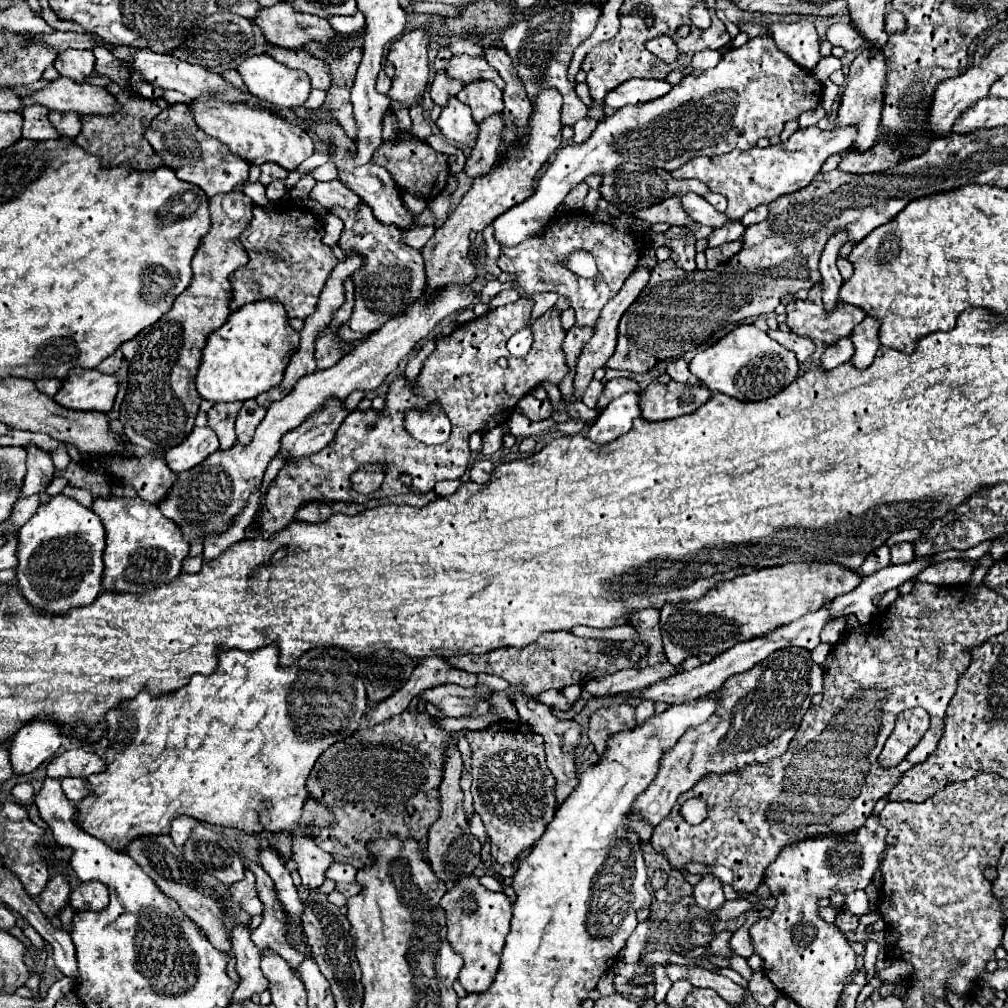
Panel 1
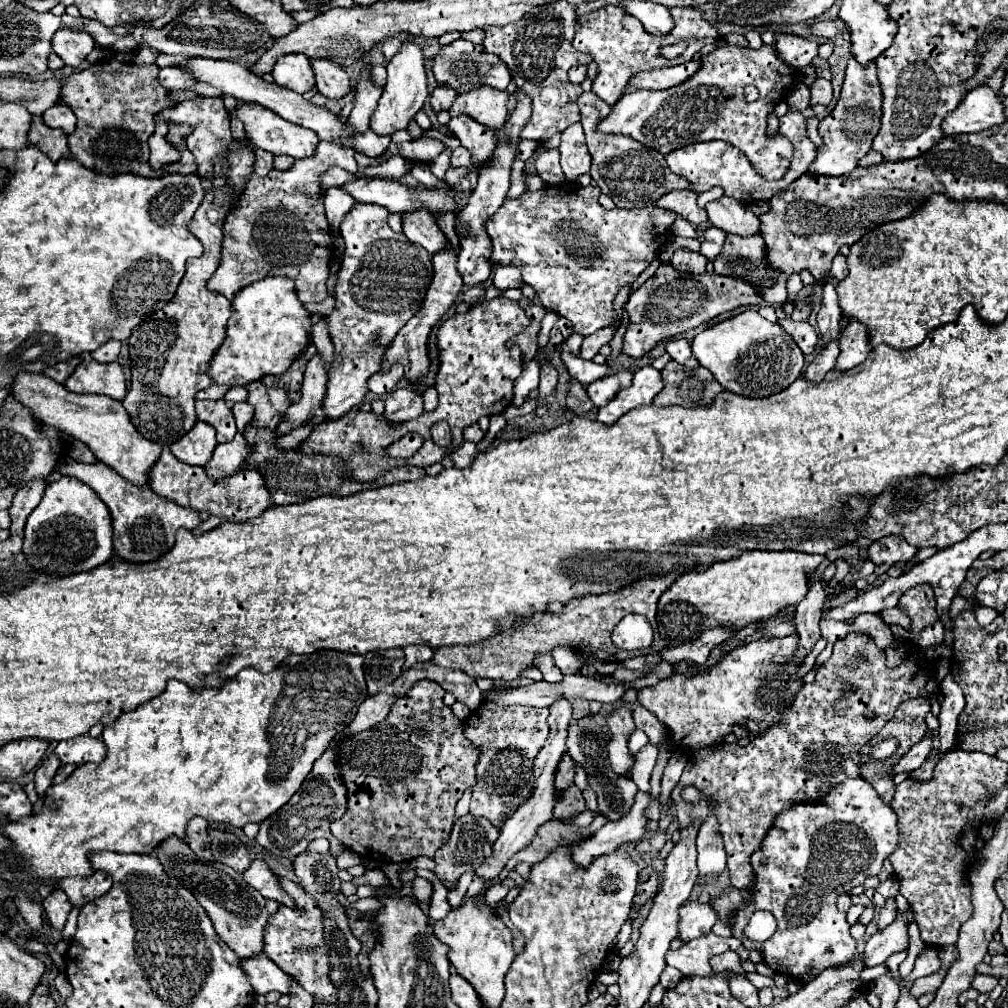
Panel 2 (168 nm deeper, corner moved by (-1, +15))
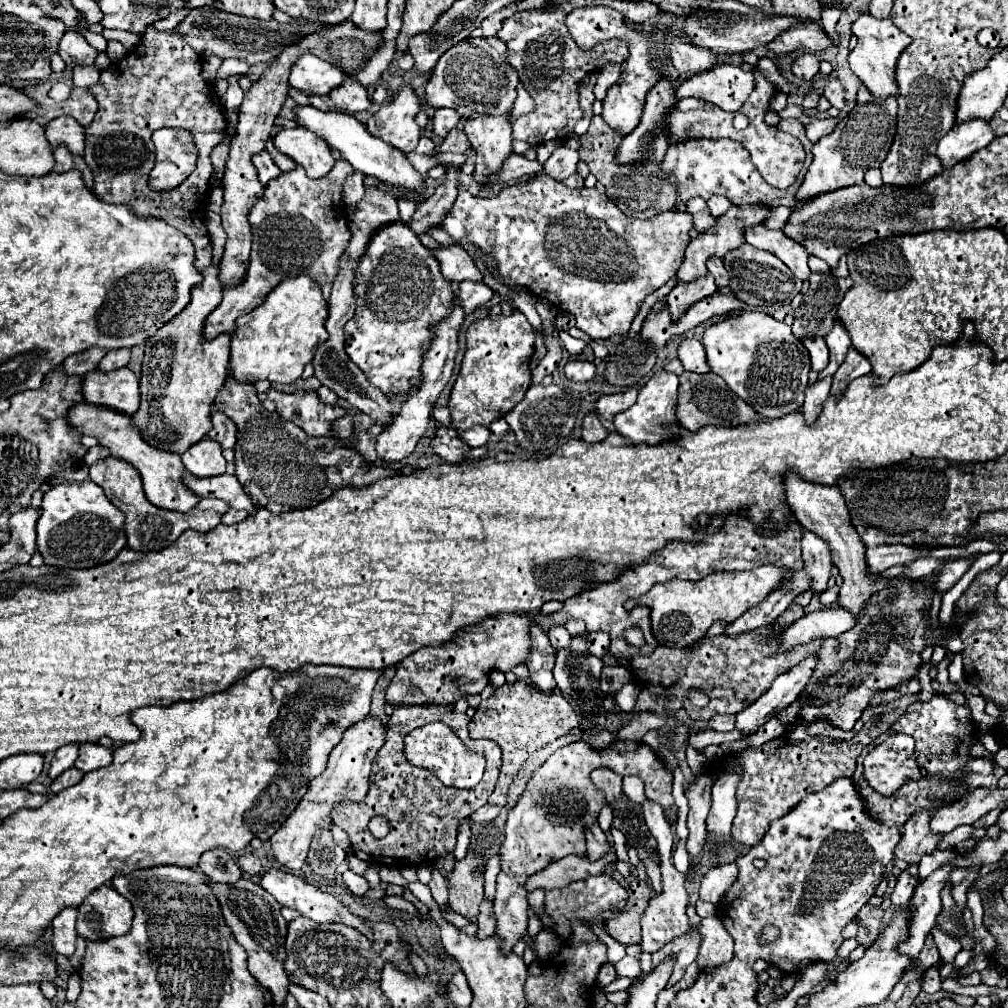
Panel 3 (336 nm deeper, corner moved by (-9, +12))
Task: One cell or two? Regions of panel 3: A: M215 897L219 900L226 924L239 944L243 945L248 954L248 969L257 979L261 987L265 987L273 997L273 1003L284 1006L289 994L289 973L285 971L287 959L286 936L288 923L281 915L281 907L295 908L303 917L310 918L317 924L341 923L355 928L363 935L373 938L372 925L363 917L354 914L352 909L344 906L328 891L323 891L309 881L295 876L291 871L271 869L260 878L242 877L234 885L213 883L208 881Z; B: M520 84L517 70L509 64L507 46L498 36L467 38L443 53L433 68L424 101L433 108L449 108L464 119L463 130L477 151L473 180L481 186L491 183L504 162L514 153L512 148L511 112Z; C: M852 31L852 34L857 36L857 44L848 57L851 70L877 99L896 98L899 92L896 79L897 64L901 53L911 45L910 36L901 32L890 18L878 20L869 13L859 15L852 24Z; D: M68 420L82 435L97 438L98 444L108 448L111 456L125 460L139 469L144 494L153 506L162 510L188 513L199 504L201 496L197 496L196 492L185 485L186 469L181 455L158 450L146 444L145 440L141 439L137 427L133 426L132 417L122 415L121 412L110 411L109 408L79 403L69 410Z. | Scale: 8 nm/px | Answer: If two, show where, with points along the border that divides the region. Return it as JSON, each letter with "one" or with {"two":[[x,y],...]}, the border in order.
{"A":{"two":[[257,879],[269,893],[282,906]]},"B":{"two":[[508,118],[505,115],[488,114],[465,120]]},"C":"one","D":"one"}

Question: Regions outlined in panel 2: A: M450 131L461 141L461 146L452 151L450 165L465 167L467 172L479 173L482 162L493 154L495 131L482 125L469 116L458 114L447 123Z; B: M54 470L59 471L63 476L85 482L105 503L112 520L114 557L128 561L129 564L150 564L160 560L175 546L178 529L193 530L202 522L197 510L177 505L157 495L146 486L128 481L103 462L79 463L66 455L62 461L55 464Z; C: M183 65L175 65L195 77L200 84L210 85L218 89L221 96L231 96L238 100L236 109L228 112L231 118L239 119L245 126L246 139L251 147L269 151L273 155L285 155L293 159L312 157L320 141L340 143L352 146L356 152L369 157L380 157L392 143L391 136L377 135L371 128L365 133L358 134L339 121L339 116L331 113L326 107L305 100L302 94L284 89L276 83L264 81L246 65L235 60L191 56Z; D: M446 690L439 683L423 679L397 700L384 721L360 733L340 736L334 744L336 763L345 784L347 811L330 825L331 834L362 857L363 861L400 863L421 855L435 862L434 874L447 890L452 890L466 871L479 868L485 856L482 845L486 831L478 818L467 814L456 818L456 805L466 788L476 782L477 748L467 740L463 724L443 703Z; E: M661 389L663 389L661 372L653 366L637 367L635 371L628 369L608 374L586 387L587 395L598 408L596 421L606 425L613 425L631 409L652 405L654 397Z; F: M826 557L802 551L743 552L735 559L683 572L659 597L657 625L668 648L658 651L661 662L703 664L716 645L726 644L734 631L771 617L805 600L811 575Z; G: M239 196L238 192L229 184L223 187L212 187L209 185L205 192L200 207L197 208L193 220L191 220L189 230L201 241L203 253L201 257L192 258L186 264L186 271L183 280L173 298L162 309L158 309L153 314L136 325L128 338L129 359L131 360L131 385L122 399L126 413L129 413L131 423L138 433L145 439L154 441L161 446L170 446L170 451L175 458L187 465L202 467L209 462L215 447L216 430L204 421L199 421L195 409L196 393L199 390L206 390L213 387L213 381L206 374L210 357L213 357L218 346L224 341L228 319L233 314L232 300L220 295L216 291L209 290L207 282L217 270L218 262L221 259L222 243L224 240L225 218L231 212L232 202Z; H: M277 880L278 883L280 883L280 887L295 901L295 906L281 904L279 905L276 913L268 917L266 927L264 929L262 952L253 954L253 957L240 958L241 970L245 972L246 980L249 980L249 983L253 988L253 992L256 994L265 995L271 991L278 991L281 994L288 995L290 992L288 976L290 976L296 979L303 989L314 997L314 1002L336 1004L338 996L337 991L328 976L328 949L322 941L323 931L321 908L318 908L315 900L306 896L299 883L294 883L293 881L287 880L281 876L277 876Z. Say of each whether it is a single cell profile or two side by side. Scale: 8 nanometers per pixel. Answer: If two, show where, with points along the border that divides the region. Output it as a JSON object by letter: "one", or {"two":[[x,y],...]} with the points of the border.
{"A":{"two":[[461,146],[471,154],[472,158],[479,165]]},"B":"one","C":{"two":[[238,102],[251,101],[261,104],[287,120],[312,130],[320,140]]},"D":{"two":[[455,817],[448,836],[432,858]]},"E":{"two":[[634,371],[630,384],[620,388],[610,400],[598,408]]},"F":{"two":[[733,631],[727,627],[709,628],[692,640],[668,646]]},"G":{"two":[[197,419],[192,427],[170,446]]},"H":{"two":[[262,952],[275,963],[287,976]]}}

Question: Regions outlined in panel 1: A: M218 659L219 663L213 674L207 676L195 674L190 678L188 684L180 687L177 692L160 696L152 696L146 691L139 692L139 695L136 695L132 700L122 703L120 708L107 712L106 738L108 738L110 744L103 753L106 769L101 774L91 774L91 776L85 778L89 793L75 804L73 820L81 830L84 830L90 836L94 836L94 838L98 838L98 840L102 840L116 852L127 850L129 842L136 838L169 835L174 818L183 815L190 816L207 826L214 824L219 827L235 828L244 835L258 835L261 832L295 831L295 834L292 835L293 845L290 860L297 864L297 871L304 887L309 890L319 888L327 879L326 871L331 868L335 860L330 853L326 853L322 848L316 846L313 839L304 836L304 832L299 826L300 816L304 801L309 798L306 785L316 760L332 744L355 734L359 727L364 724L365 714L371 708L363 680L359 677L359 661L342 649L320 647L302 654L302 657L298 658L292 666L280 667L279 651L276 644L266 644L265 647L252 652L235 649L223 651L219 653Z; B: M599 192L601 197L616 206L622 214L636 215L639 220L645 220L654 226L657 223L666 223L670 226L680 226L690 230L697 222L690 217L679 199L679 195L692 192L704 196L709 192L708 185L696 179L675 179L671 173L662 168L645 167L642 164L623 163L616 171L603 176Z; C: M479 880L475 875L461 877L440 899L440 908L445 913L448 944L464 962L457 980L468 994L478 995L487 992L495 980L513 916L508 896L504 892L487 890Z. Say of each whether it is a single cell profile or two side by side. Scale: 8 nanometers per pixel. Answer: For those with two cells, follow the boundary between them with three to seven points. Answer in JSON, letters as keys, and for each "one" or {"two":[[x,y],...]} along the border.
{"A":"one","B":{"two":[[677,196],[671,196],[649,207],[640,208],[635,214]]},"C":"one"}

